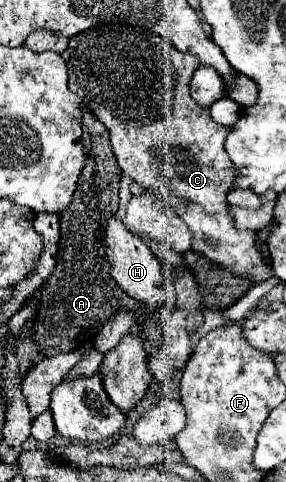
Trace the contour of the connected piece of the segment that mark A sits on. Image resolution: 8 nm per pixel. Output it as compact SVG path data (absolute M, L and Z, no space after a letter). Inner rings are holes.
M84 111L82 115L82 145L86 161L72 203L66 207L66 213L62 213L60 219L58 265L46 281L46 289L42 291L36 321L36 341L42 343L42 349L48 357L66 353L76 345L94 339L98 329L102 329L102 325L106 325L106 321L120 309L140 309L138 299L124 293L110 275L104 233L106 221L118 209L118 187L122 171L118 169L116 157L112 153L108 129L90 111Z

